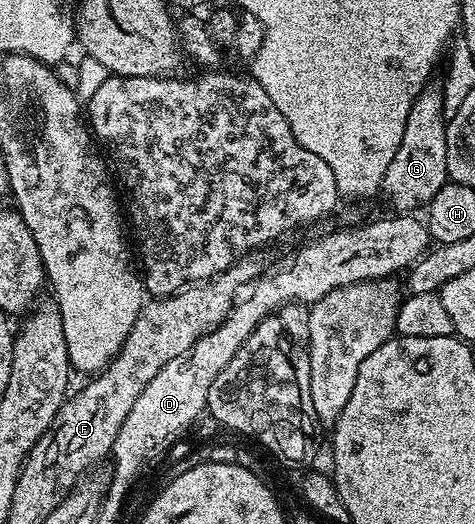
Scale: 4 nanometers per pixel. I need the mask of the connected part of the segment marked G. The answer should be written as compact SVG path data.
M429 85L418 93L414 105L410 105L410 115L406 117L406 129L402 129L402 145L390 161L382 184L382 195L396 206L400 213L408 213L412 207L423 208L449 182L446 169L446 108L444 93L439 86Z

